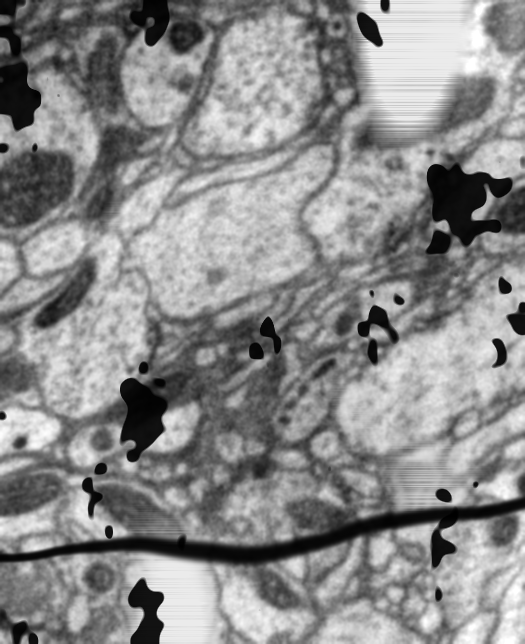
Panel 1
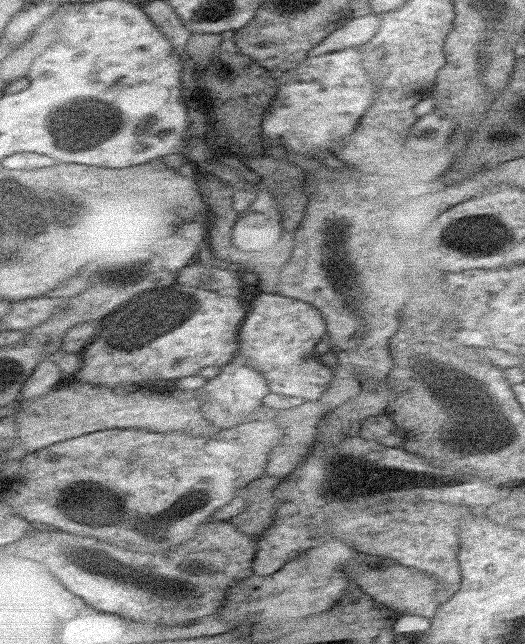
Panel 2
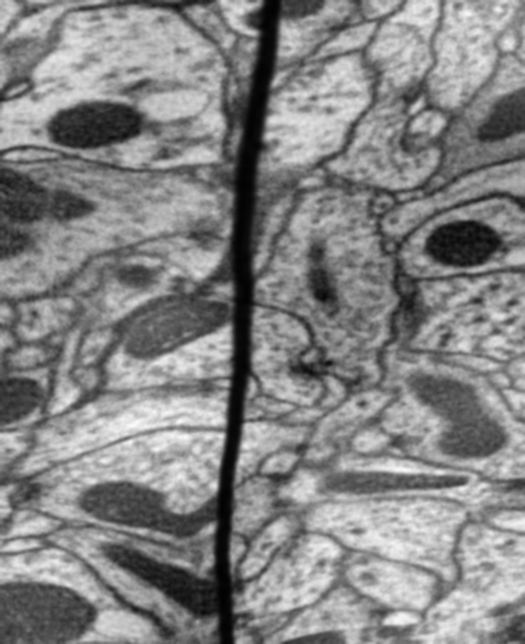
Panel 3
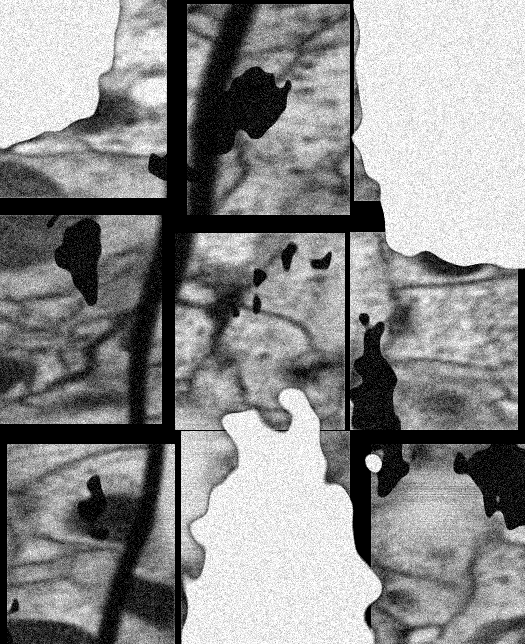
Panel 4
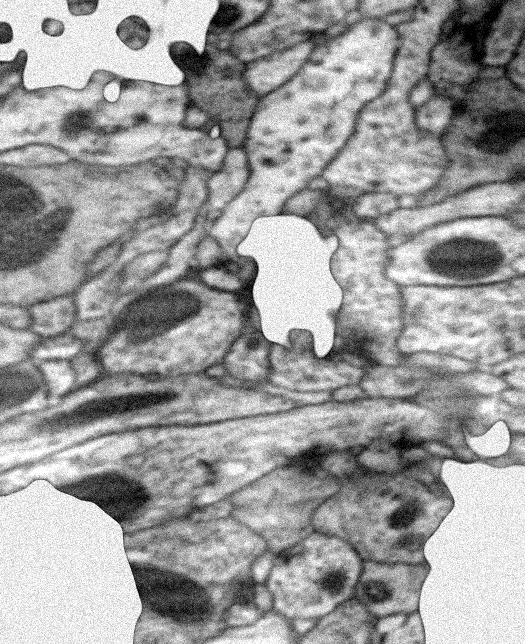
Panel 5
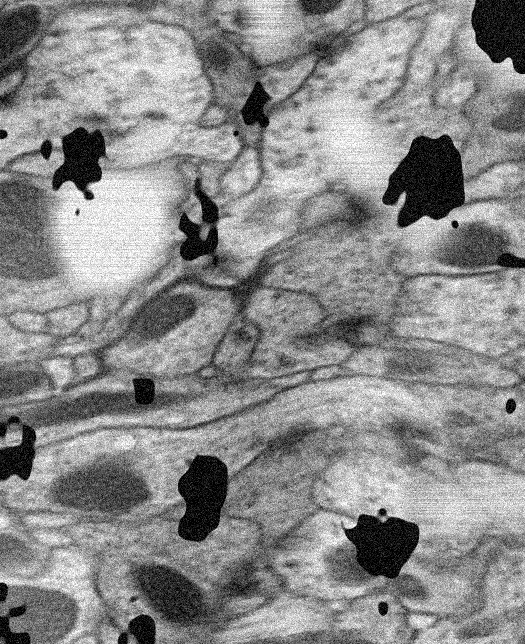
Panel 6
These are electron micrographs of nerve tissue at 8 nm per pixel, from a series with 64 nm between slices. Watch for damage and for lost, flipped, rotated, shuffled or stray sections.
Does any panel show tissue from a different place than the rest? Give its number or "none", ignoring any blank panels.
1

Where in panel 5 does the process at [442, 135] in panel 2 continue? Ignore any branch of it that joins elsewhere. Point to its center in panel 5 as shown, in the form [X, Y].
[437, 116]

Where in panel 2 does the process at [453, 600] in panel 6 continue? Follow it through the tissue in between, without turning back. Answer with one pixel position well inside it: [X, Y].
[409, 591]

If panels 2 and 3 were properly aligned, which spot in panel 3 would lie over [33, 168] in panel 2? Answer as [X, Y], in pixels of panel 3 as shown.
[29, 160]

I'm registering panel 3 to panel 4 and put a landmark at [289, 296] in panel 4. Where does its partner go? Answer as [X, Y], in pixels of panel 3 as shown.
[290, 292]

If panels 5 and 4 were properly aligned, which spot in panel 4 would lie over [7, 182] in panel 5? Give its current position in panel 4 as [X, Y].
[25, 173]

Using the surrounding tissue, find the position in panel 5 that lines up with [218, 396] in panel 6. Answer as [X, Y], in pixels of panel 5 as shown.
[232, 396]

